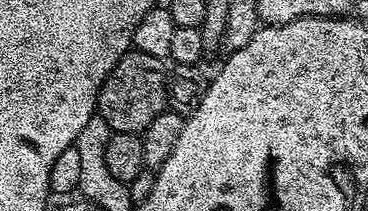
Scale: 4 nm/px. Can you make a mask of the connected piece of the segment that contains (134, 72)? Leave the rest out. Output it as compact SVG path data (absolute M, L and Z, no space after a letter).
M135 48L129 49L118 60L118 64L108 73L107 80L102 84L100 95L96 101L99 117L106 120L109 128L117 134L140 134L164 111L168 104L168 74L165 63L154 56L146 56L146 52L138 52Z

